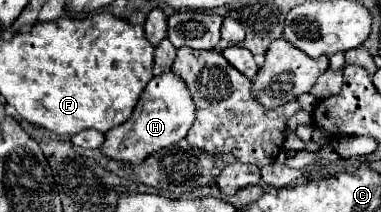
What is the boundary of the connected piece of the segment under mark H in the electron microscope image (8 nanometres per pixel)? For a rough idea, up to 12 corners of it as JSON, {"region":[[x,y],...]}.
{"region":[[174,72],[154,76],[100,152],[138,164],[182,140],[196,110]]}

